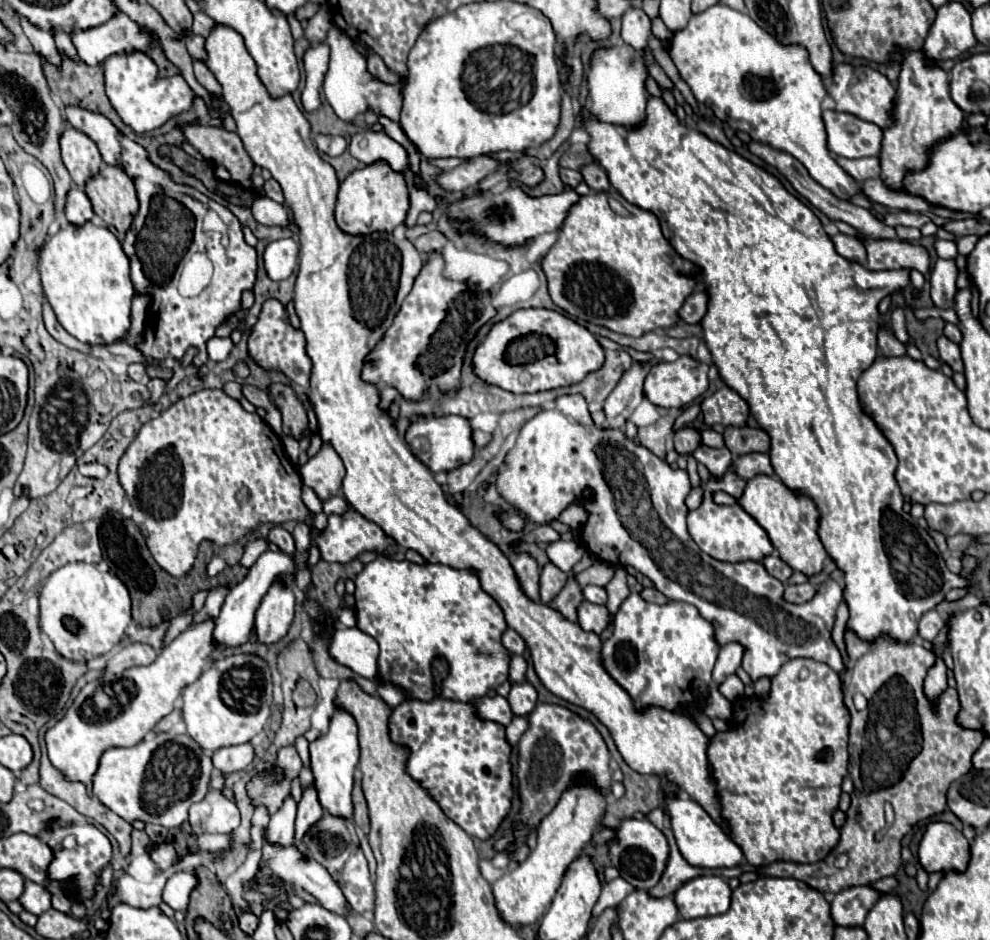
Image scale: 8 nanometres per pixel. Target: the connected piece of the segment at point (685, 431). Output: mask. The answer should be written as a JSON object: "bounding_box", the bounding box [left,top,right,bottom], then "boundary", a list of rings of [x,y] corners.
{"bounding_box":[675,427,701,455],"boundary":[[[683,427],[675,433],[675,449],[681,455],[693,453],[701,445],[701,433],[691,427]]]}

